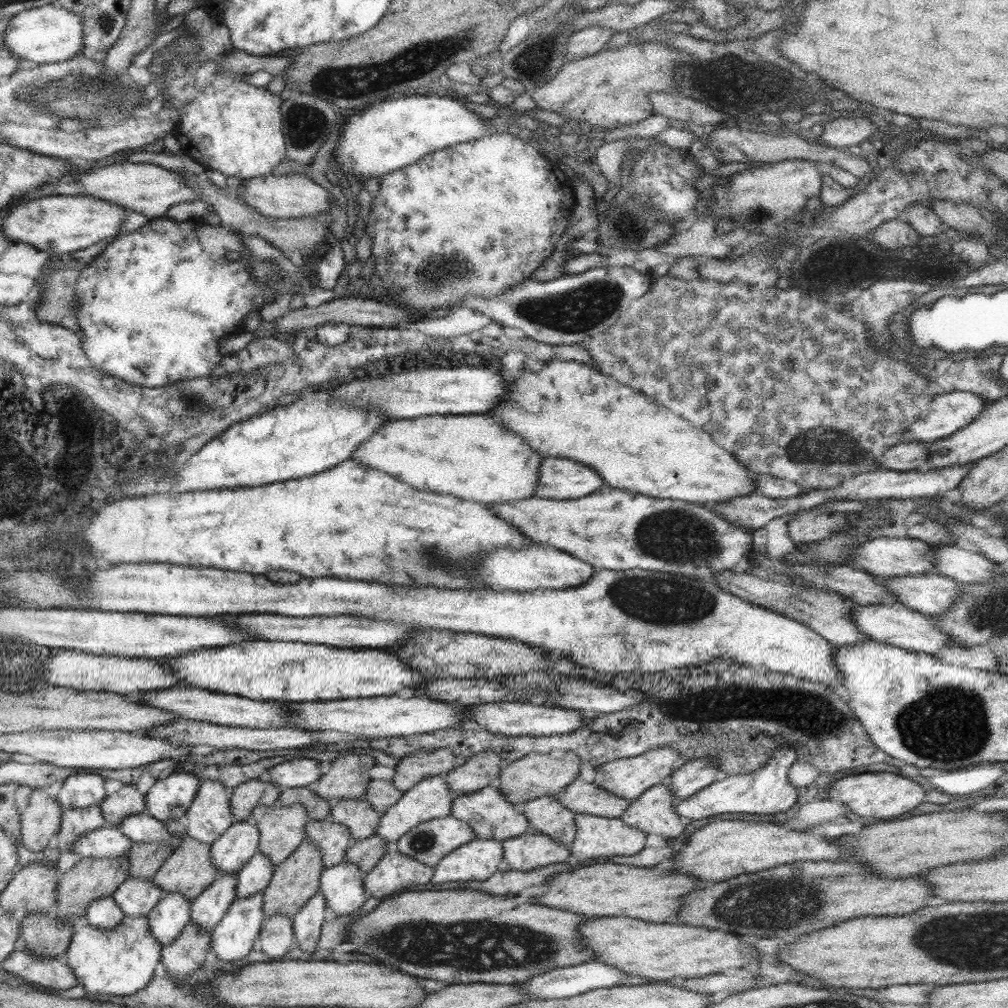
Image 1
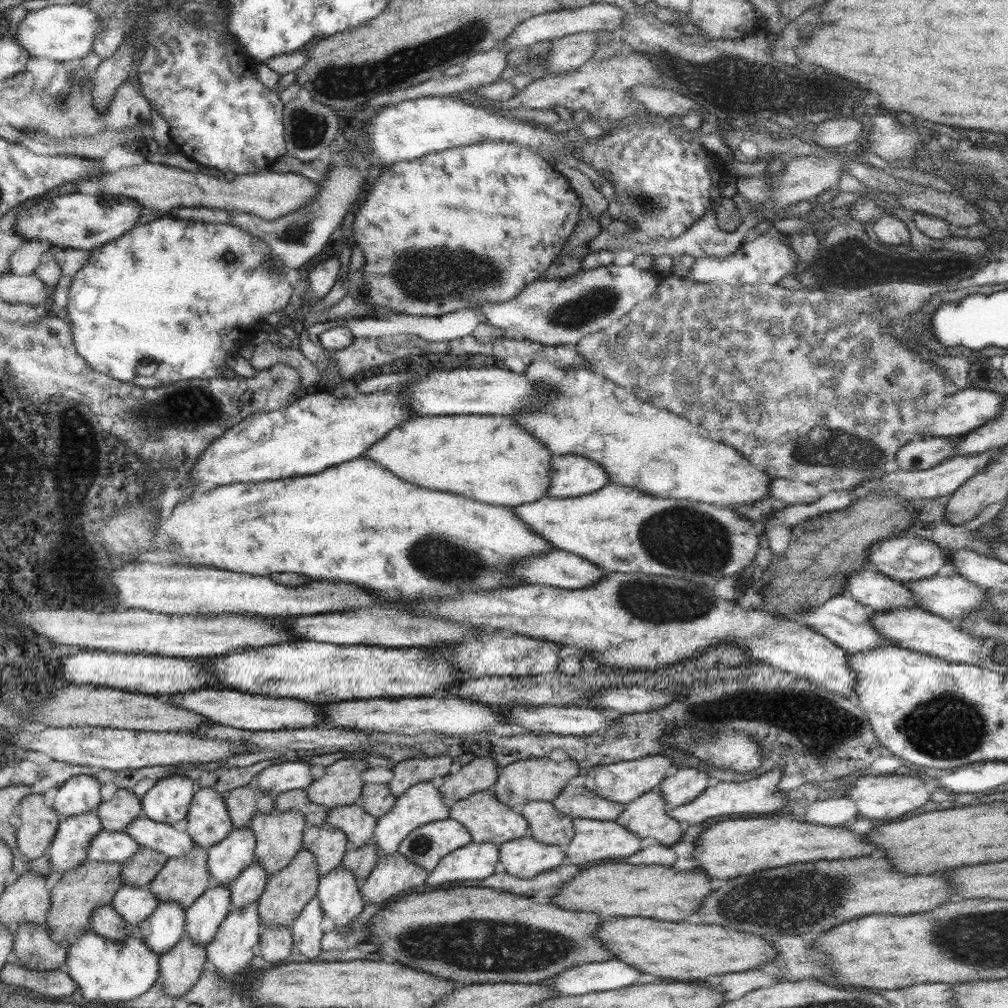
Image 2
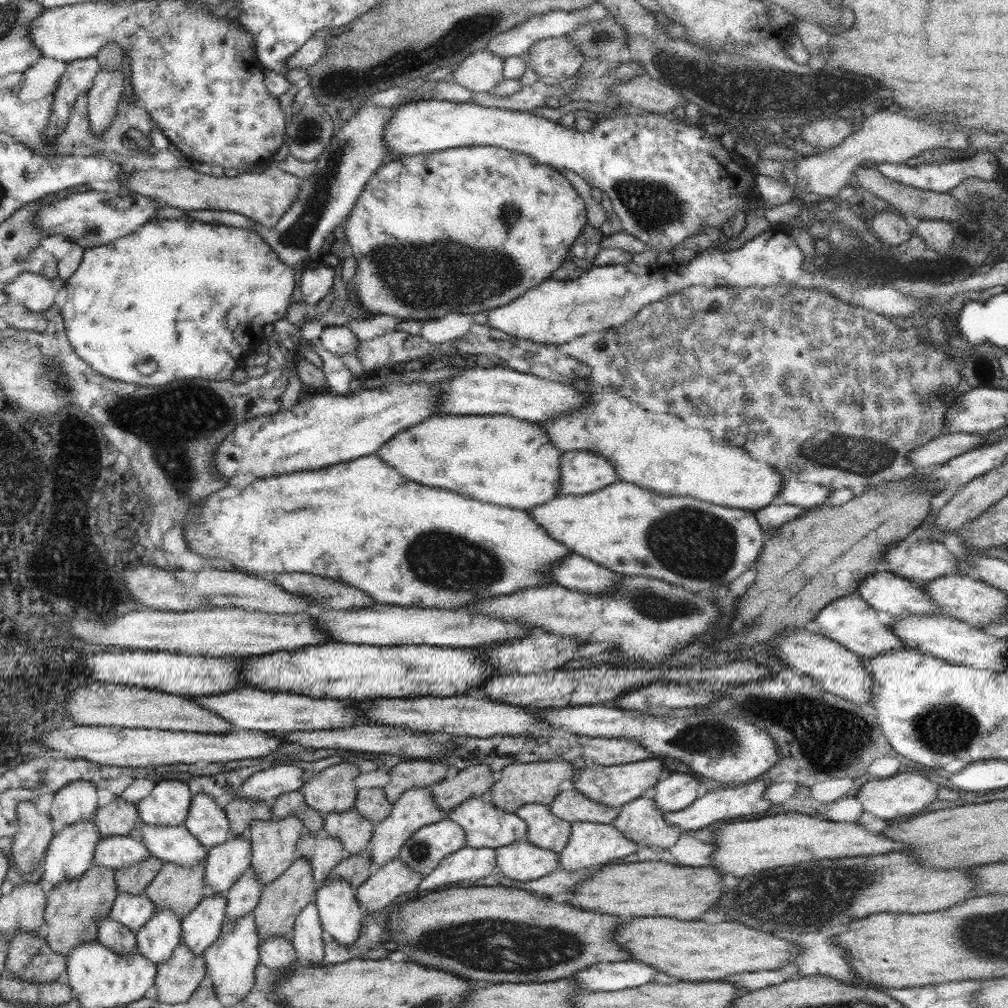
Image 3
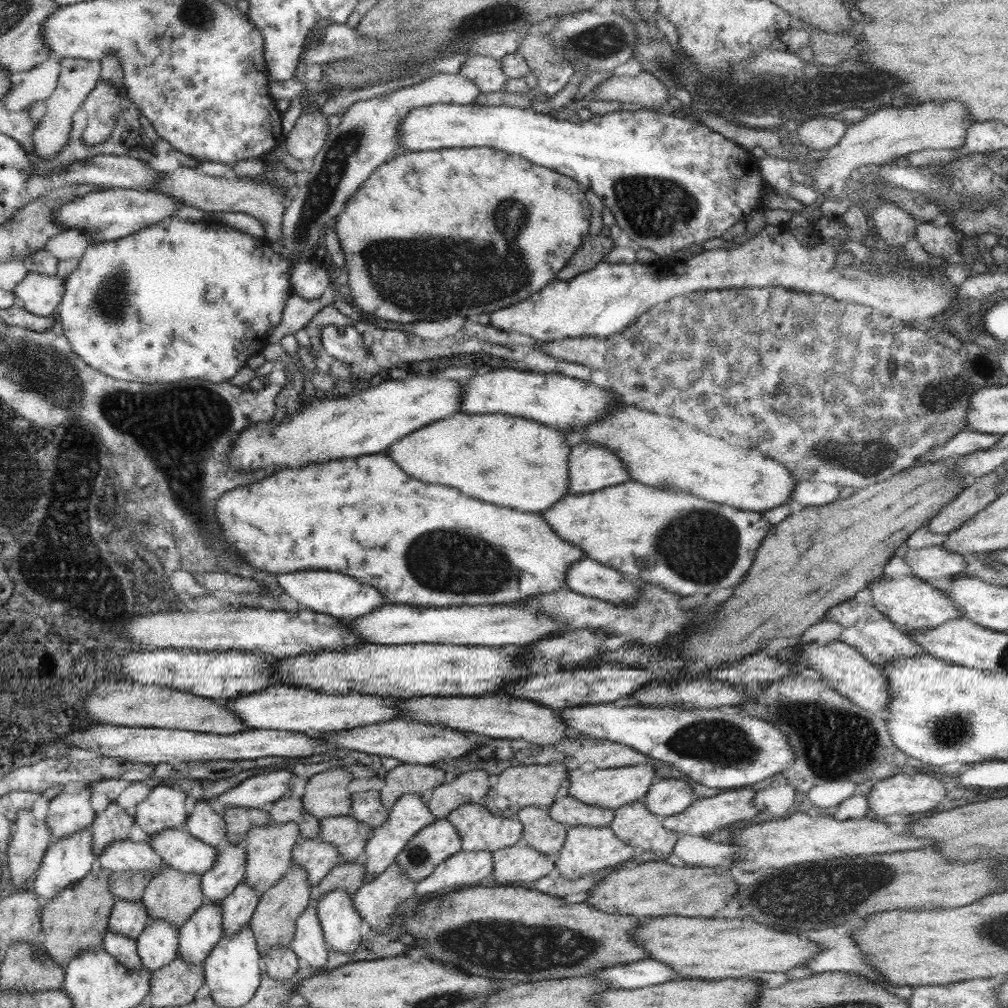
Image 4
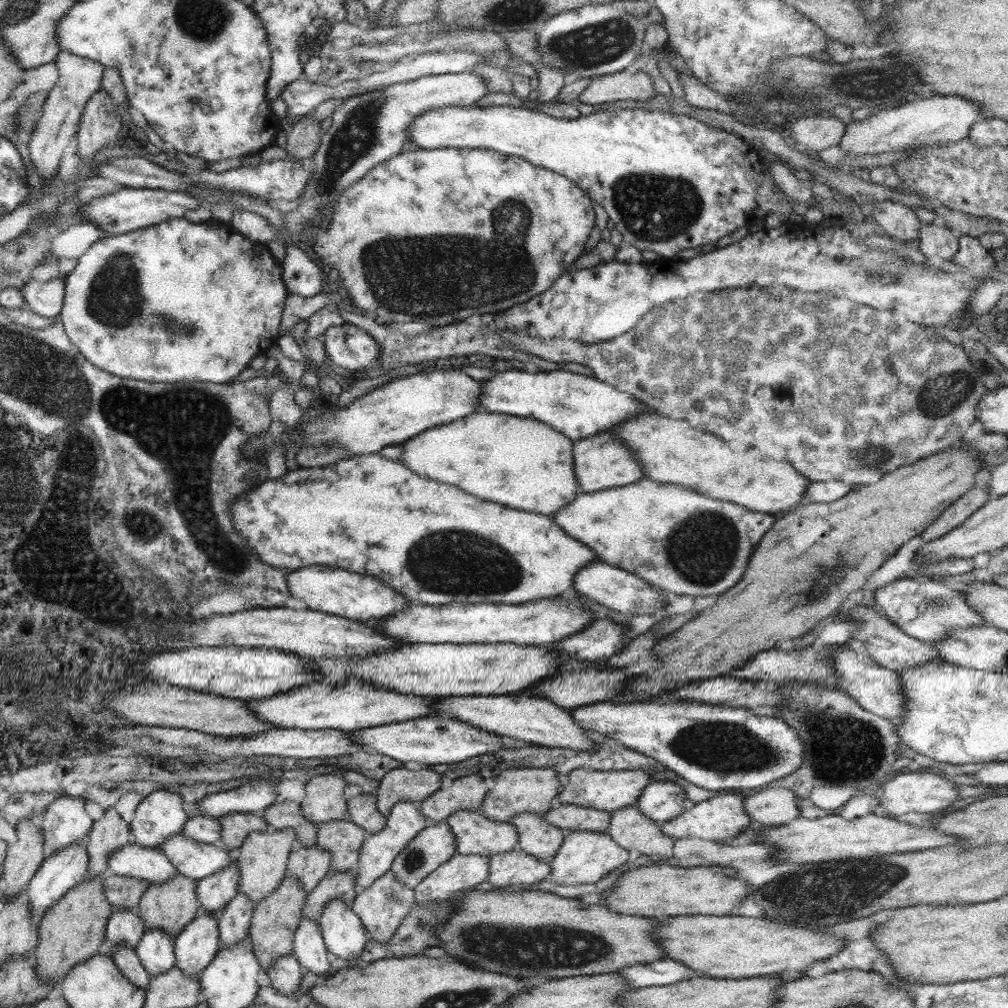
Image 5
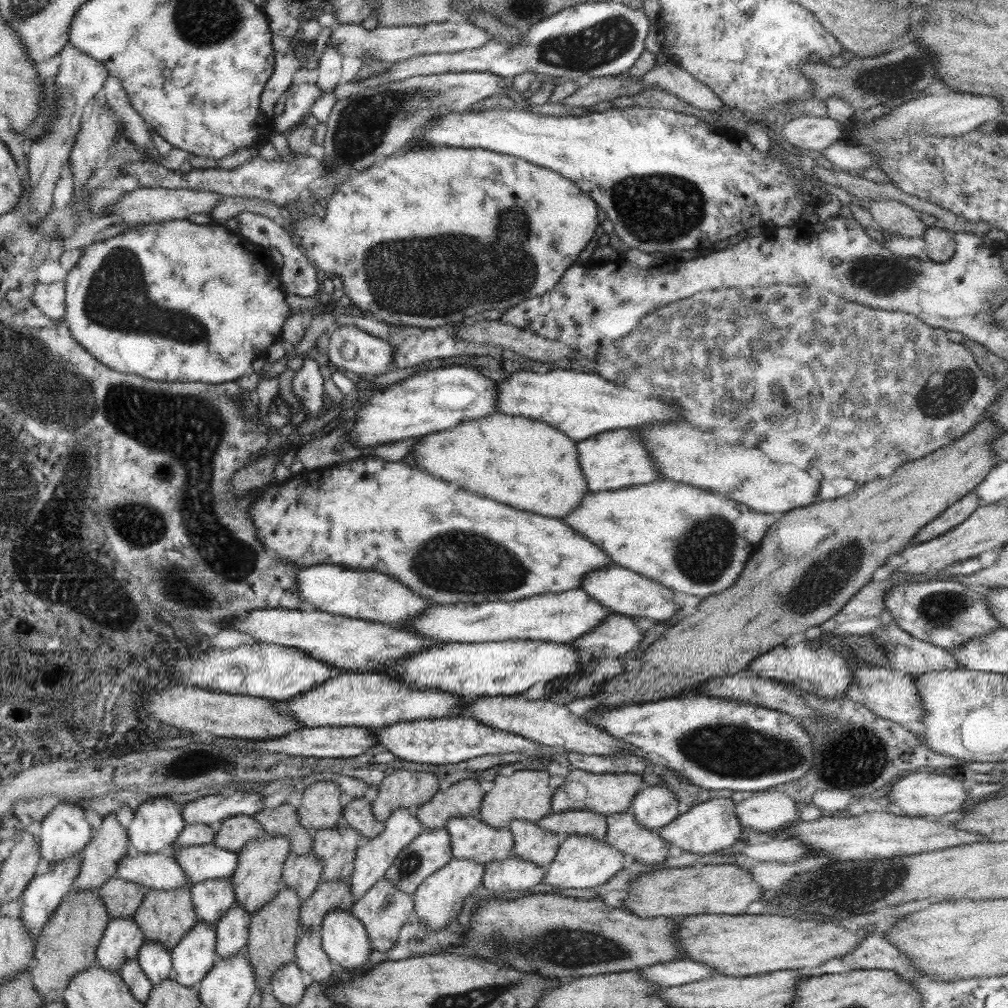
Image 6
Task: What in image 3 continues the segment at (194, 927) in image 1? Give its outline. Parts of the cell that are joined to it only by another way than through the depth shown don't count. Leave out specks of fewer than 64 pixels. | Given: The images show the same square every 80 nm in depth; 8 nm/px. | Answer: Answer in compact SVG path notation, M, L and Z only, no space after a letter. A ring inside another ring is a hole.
M180 943L172 953L172 956L164 962L160 962L156 968L154 979L154 998L160 1004L180 1004L188 1002L207 974L205 960L202 955L195 955L184 943Z

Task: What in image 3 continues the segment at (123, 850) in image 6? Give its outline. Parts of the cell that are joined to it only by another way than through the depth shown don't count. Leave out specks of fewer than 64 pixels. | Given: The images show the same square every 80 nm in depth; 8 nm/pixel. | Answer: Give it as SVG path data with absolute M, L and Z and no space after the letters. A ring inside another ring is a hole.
M114 795L113 799L104 807L97 807L92 818L102 837L114 835L128 836L134 824L140 820L137 805L124 800L121 795Z

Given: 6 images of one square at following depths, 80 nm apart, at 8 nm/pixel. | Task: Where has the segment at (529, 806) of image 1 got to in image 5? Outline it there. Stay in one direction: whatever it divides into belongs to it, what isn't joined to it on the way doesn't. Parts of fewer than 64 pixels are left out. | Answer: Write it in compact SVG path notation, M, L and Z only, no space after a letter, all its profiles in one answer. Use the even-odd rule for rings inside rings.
M530 811L517 814L510 822L518 833L518 848L546 864L552 862L565 837L561 828L551 825L543 815Z

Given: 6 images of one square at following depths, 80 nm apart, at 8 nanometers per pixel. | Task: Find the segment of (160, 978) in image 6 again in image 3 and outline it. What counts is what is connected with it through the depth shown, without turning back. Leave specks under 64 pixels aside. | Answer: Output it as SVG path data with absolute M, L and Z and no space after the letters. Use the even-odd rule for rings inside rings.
M156 911L136 933L137 949L150 959L154 966L168 960L173 950L182 942L181 920L174 911Z

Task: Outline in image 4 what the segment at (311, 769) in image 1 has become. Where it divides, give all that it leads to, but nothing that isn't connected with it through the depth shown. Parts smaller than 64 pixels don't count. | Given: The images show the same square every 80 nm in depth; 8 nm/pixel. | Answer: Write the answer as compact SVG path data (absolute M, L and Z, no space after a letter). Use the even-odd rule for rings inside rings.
M289 769L246 778L242 784L213 798L211 803L228 807L248 807L266 810L289 789L293 773Z

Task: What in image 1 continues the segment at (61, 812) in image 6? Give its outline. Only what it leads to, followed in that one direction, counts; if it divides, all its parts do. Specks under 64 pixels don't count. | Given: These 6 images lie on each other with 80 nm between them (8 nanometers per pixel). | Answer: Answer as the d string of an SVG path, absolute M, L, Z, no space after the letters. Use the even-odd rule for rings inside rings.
M98 772L72 774L63 780L62 788L55 800L63 810L99 805L106 797L104 784L105 780L102 780Z

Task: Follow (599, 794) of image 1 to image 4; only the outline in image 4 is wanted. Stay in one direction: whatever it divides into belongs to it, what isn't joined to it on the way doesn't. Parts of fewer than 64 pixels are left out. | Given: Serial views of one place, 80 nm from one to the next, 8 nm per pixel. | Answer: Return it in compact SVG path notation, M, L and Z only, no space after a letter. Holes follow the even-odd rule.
M570 795L563 796L562 800L554 801L546 811L555 821L568 827L578 825L609 827L615 815L615 810L586 804Z

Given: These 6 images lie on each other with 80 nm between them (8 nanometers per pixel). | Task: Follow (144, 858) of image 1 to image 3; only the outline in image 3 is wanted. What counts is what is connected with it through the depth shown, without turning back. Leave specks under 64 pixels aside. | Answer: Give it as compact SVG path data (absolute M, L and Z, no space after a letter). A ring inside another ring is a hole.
M150 855L142 862L115 871L114 880L118 892L139 895L152 882L163 865L162 859Z

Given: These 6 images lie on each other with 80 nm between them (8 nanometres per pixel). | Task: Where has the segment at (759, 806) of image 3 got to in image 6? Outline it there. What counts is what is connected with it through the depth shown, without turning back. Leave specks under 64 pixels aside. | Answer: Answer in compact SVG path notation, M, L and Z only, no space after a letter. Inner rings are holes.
M722 798L722 800L710 800L683 809L679 815L658 830L658 834L671 846L682 847L682 850L692 852L692 854L710 854L727 852L730 846L738 840L740 832L744 830L743 824L736 816L735 802ZM728 848L728 850L726 850Z

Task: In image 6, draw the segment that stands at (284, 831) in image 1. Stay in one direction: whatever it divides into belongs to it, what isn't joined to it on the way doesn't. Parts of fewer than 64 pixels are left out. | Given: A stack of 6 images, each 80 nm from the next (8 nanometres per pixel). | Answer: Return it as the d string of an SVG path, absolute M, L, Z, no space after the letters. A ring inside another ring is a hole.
M267 835L264 838L248 841L239 850L238 862L231 878L236 901L252 916L261 906L268 904L283 888L282 871L286 857L292 852L290 839L285 836Z

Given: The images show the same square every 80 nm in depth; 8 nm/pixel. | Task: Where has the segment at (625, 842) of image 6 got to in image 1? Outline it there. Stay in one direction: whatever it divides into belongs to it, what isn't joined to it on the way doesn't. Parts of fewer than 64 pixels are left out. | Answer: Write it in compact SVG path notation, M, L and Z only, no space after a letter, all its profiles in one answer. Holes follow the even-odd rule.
M668 784L652 785L619 816L627 825L643 830L643 833L660 834L675 840L684 832L686 820L674 810L677 803Z

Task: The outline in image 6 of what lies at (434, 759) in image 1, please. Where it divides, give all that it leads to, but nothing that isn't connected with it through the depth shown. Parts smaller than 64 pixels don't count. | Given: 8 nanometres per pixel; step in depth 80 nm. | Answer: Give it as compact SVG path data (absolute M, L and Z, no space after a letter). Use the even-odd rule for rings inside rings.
M397 770L386 776L378 790L378 797L371 803L371 809L375 819L383 823L393 810L420 806L440 788L438 778L432 772Z

